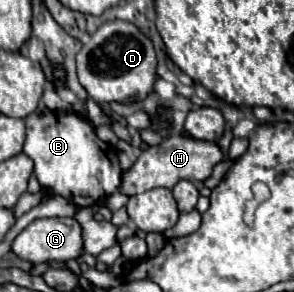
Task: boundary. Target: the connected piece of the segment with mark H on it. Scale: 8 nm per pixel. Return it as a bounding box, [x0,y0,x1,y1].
[120,135,226,195]

